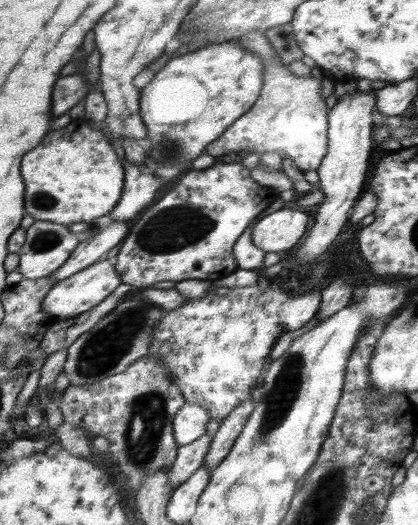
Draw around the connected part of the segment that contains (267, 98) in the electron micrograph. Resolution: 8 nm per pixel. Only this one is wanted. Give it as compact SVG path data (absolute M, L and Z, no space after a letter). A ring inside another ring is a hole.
M252 30L240 36L239 45L245 50L257 53L263 63L263 84L259 99L247 114L242 114L217 140L214 140L204 154L222 158L225 154L249 150L255 154L277 152L289 156L301 171L317 171L328 151L328 112L326 100L321 95L321 80L312 76L294 75L277 56L267 42L265 33Z

